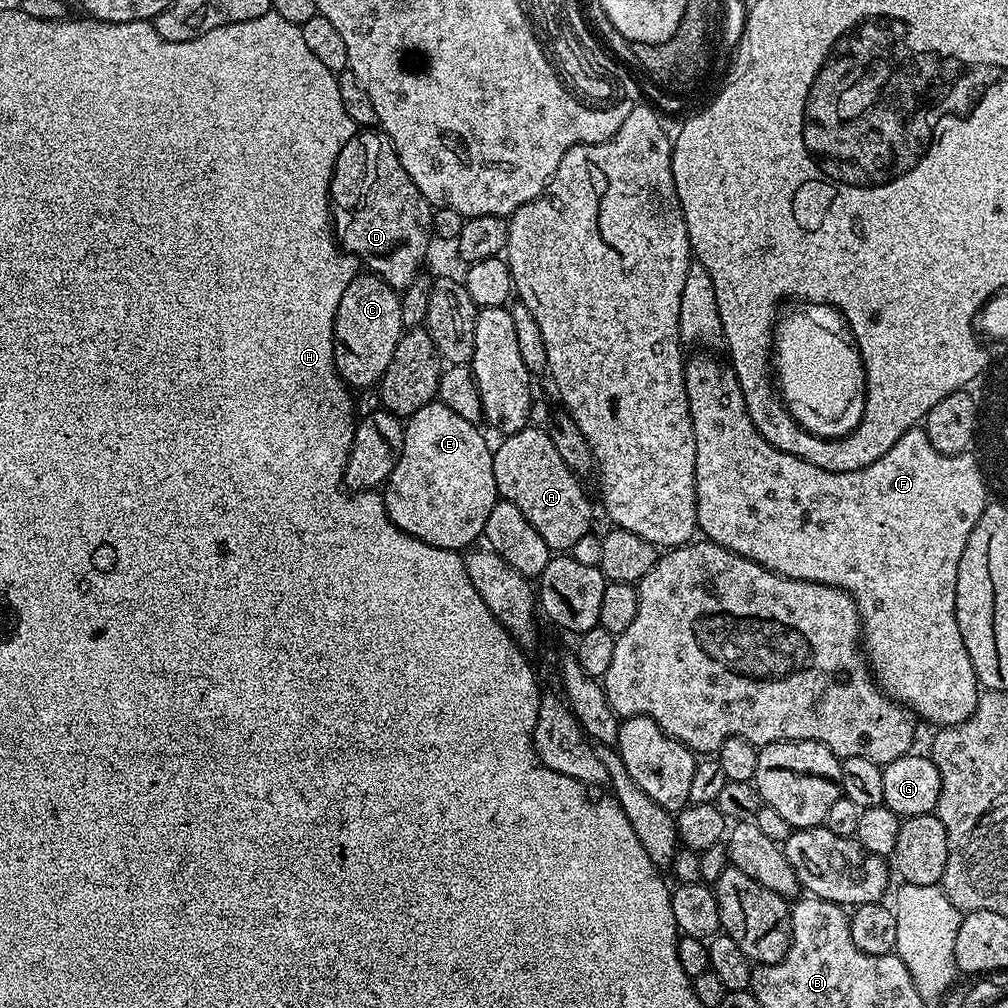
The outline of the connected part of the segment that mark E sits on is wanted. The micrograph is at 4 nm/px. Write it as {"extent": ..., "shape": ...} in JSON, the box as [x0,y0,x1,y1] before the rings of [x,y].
{"extent":[382,402,498,550],"shape":[[[439,402],[422,406],[422,410],[407,417],[402,458],[398,458],[398,466],[394,466],[387,484],[383,485],[382,495],[390,522],[413,539],[421,539],[429,549],[464,550],[467,544],[479,541],[484,535],[486,518],[490,518],[490,510],[494,510],[498,493],[492,465],[493,449],[490,444],[488,448],[480,430],[477,425],[466,422],[466,418],[454,414],[450,406]]]}

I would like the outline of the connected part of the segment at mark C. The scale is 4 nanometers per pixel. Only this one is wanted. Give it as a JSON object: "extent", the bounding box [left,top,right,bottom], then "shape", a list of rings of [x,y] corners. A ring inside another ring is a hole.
{"extent":[334,274,406,390],"shape":[[[358,274],[346,286],[342,294],[342,302],[338,302],[338,314],[334,314],[334,342],[336,343],[336,373],[342,377],[349,389],[359,390],[379,385],[386,374],[386,366],[390,366],[390,358],[394,358],[394,346],[398,346],[400,337],[406,329],[402,322],[401,293],[392,288],[381,276]]]}

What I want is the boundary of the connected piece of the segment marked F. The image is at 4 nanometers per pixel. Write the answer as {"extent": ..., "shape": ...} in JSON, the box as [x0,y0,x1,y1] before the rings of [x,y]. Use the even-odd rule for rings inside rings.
{"extent":[684,356,985,726],"shape":[[[696,356],[693,360],[691,357],[684,366],[686,398],[696,443],[696,527],[702,533],[703,539],[713,540],[718,546],[729,548],[739,556],[750,558],[766,570],[777,572],[779,576],[795,580],[813,580],[849,592],[854,598],[856,609],[860,611],[862,647],[880,689],[899,704],[903,704],[905,708],[912,709],[921,721],[929,720],[930,723],[936,724],[935,726],[966,722],[966,718],[970,718],[970,714],[974,714],[978,706],[982,689],[976,680],[970,654],[966,654],[966,642],[962,642],[962,634],[958,634],[956,587],[958,562],[962,562],[964,536],[970,534],[970,530],[974,530],[978,518],[982,518],[982,510],[985,506],[982,492],[977,488],[976,464],[972,464],[968,456],[960,456],[960,460],[944,460],[944,456],[939,456],[938,450],[930,446],[930,438],[920,426],[906,430],[906,434],[902,434],[902,438],[898,438],[898,442],[894,442],[894,446],[890,446],[890,450],[886,450],[886,454],[882,454],[878,462],[870,462],[870,466],[862,470],[831,472],[807,464],[794,454],[770,446],[770,442],[762,438],[758,426],[754,426],[746,410],[746,398],[742,394],[734,370],[723,359],[720,360],[711,360],[708,356]]]}

